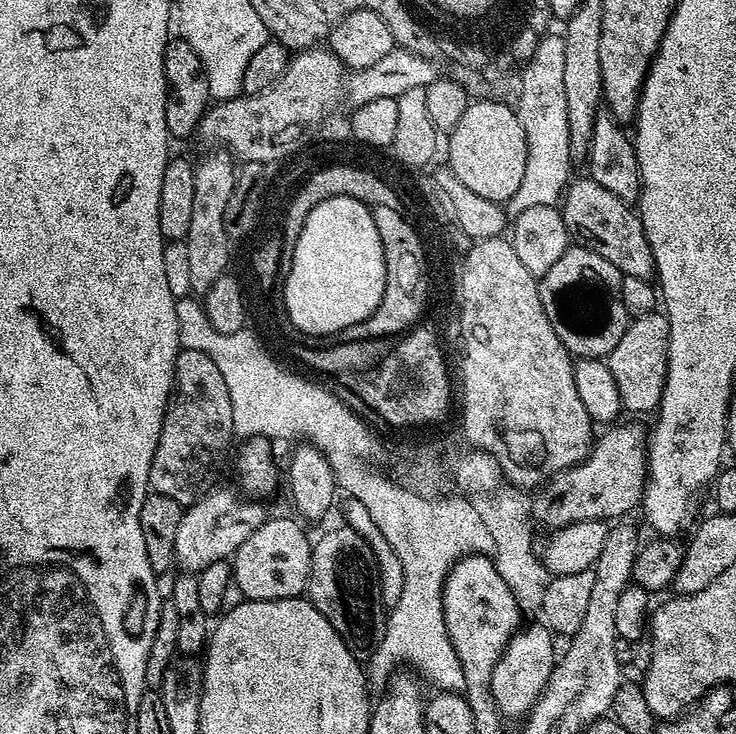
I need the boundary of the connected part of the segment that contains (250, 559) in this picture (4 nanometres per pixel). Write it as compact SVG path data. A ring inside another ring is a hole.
M272 518L265 519L264 524L258 526L258 530L254 530L254 534L250 534L250 538L246 538L246 542L242 542L242 546L238 546L236 555L231 561L234 582L240 587L244 597L250 600L291 600L299 597L308 586L308 575L310 574L310 566L312 565L312 545L313 541L311 539L308 540L307 534L304 533L294 521L272 520Z

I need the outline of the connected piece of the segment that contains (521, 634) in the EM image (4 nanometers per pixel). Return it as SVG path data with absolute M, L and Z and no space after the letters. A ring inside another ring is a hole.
M535 622L527 628L521 627L515 636L510 638L506 650L498 658L490 678L490 690L501 716L527 717L528 713L543 694L543 688L550 678L558 661L558 650L552 645L553 633L543 623Z

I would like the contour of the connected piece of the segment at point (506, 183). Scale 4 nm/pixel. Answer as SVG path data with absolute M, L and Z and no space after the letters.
M481 99L471 101L458 121L458 126L446 140L446 163L451 172L462 181L462 186L474 190L474 194L482 194L482 198L490 198L497 202L507 202L522 184L522 176L526 169L526 131L522 128L517 109L510 103L503 104L503 99Z

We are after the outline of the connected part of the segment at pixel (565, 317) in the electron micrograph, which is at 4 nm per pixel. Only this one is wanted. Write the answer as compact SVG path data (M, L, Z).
M569 246L562 258L558 258L558 262L554 262L554 266L550 266L550 270L546 270L546 274L539 277L542 310L546 310L546 318L550 318L554 334L558 334L558 338L568 347L573 357L606 358L612 353L614 346L622 342L622 334L626 334L630 317L626 306L622 306L621 279L619 270L610 266L606 258L594 254L594 250L579 246Z

